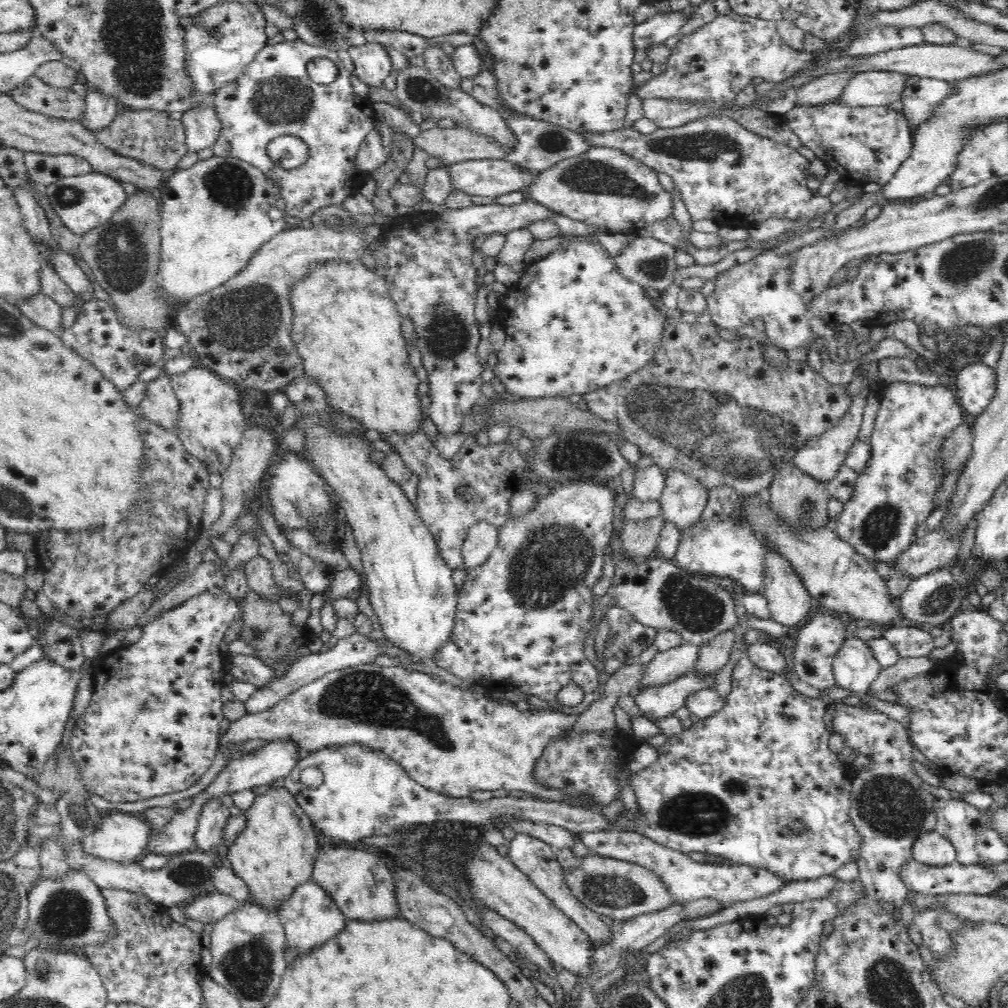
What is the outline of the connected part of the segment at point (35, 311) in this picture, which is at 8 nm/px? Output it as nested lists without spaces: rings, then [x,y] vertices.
[[[40,294],[32,302],[24,302],[19,309],[34,324],[53,333],[59,332],[62,322],[62,307],[50,297]]]

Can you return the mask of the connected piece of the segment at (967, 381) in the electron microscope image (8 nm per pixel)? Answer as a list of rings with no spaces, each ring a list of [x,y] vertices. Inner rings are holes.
[[[977,358],[957,372],[952,388],[959,406],[968,416],[976,416],[990,402],[994,394],[995,369],[988,367]]]

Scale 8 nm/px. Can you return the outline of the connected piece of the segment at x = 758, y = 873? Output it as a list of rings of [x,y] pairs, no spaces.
[[[582,831],[577,833],[577,838],[592,855],[634,861],[654,869],[666,881],[666,884],[670,885],[672,893],[676,895],[676,899],[680,903],[699,898],[712,898],[719,904],[727,906],[735,902],[766,898],[766,896],[778,892],[780,888],[786,888],[786,886],[799,881],[766,867],[738,863],[734,863],[732,866],[707,862],[698,863],[693,861],[688,854],[664,848],[653,840],[629,832]]]

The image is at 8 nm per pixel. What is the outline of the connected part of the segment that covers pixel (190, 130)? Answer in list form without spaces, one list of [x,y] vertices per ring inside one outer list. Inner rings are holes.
[[[212,104],[196,113],[186,112],[181,122],[185,126],[185,145],[188,152],[198,152],[214,146],[221,125]]]

